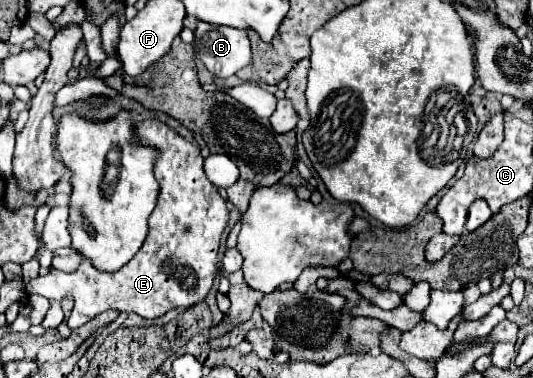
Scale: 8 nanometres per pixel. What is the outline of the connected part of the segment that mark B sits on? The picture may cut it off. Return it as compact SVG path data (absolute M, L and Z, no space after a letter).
M197 23L195 29L195 51L203 65L219 79L235 75L239 69L247 67L251 57L251 43L247 31L221 27L211 23Z

